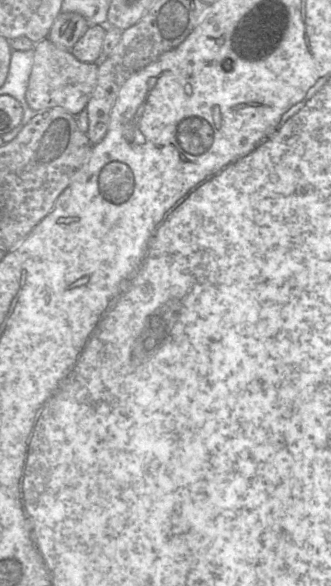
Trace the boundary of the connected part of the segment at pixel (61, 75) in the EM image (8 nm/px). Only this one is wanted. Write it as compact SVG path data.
M48 38L35 44L33 66L26 91L29 107L36 113L62 108L72 115L82 112L93 93L98 77L97 63L84 63L76 59L71 50L57 47Z

